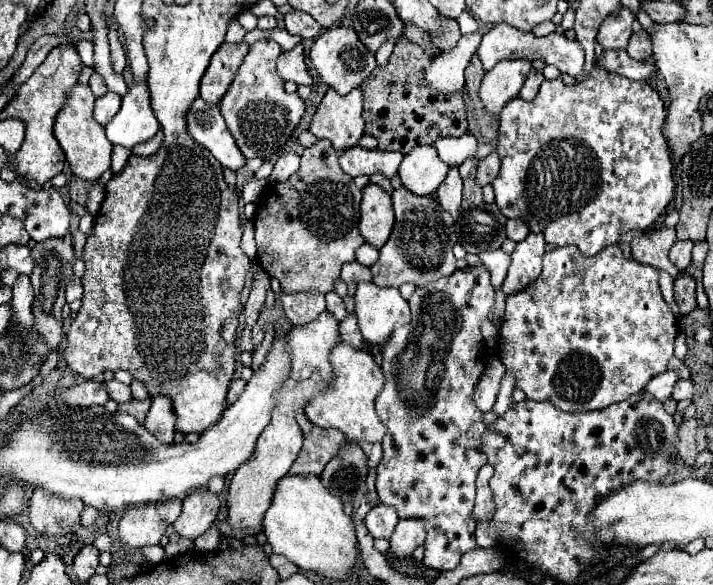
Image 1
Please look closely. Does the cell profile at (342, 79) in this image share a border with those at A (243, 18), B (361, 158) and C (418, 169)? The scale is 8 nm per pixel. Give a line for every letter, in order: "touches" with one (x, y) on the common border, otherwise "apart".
A: apart
B: apart
C: apart

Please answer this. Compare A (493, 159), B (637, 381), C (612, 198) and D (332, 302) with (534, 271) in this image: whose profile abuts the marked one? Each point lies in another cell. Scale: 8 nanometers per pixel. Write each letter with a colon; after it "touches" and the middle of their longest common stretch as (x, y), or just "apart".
A: apart
B: touches (533, 282)
C: touches (544, 237)
D: apart

